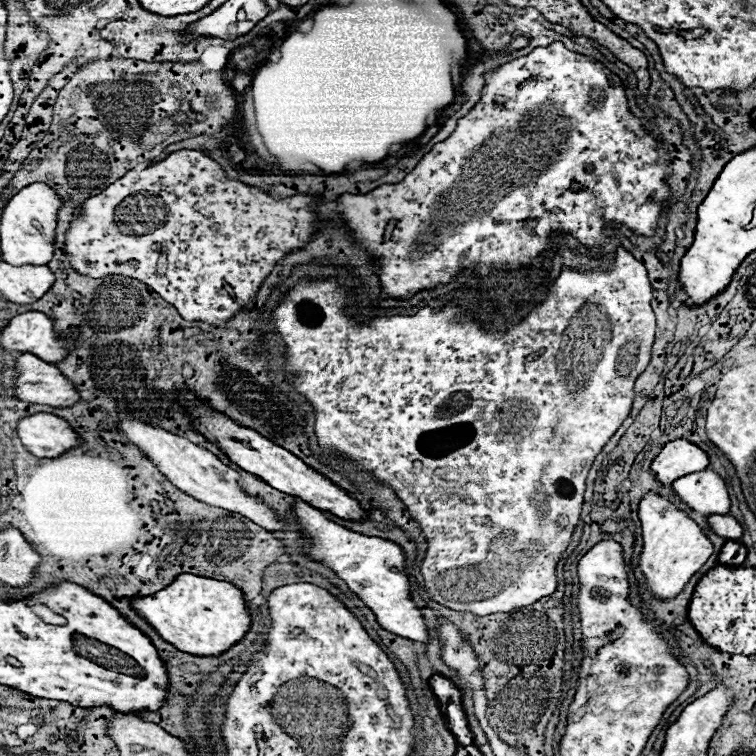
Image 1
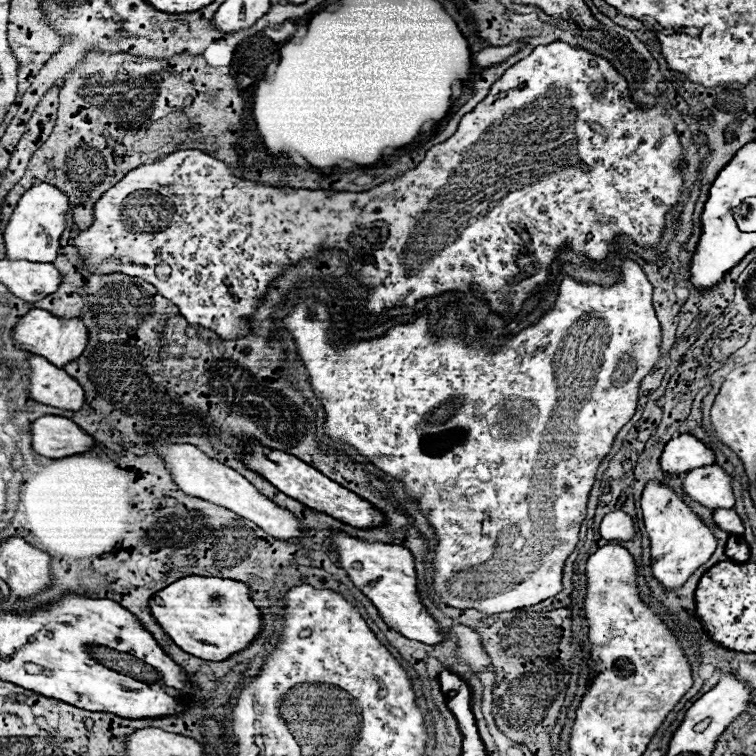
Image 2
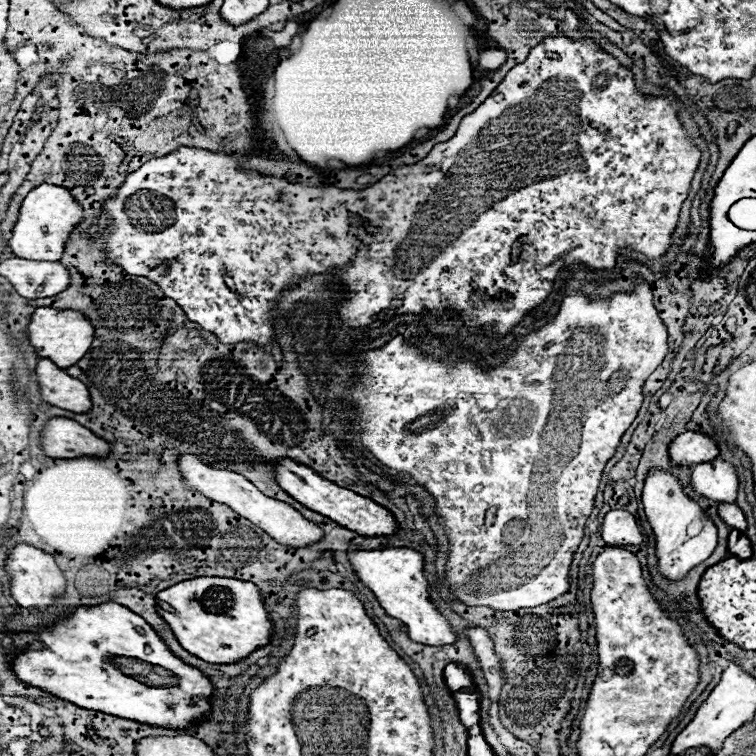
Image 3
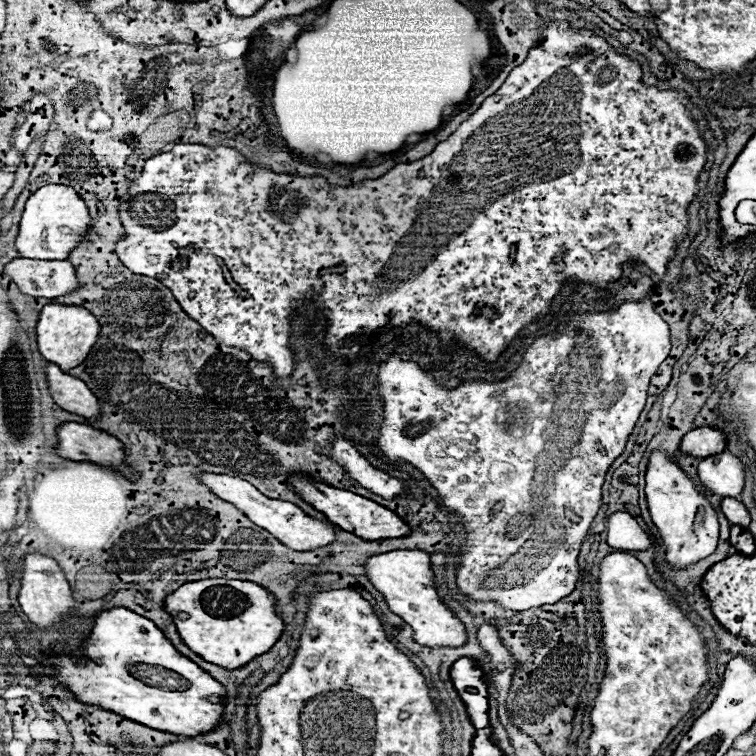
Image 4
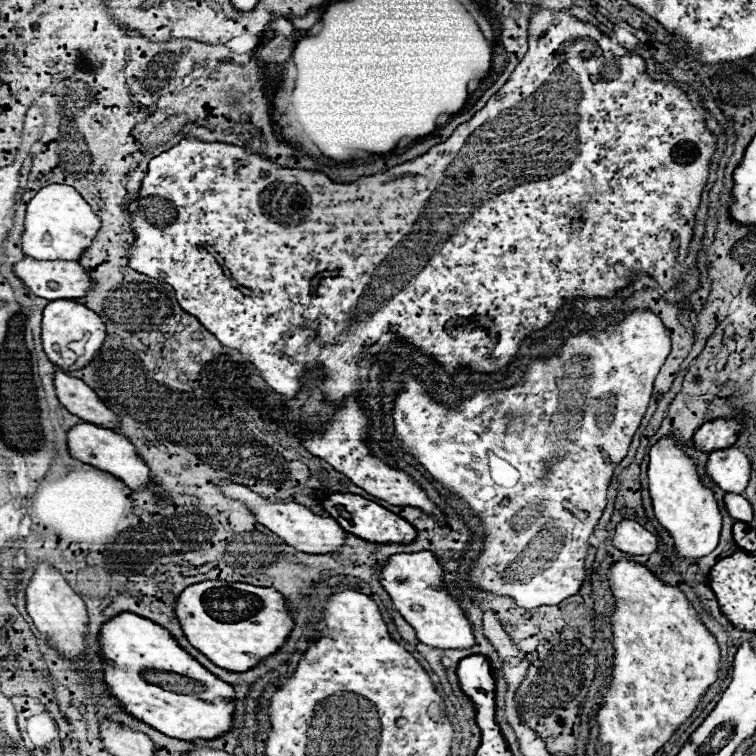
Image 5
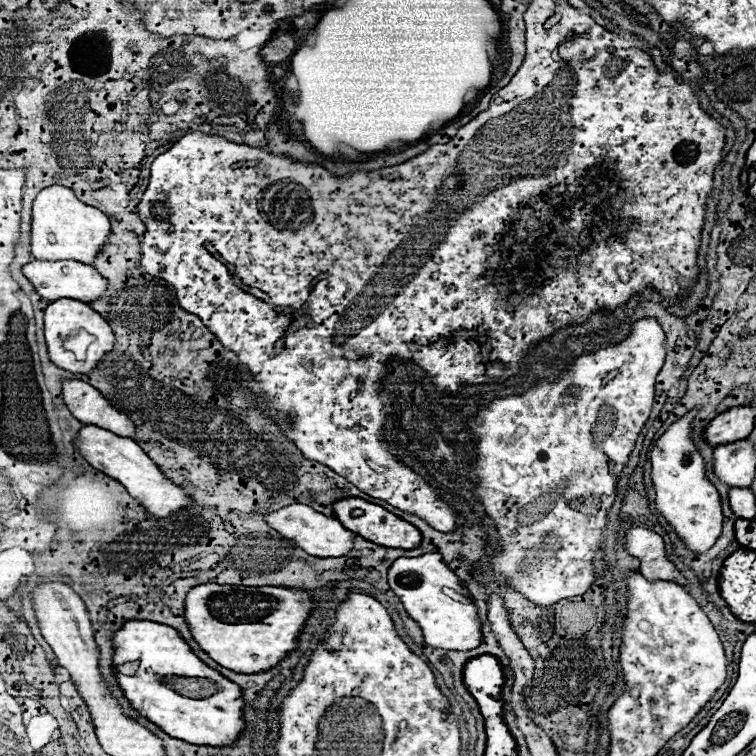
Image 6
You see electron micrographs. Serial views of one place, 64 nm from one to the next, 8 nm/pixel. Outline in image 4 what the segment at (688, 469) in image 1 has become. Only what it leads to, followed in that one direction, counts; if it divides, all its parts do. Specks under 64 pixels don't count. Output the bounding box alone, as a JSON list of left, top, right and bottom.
[678,428,726,458]

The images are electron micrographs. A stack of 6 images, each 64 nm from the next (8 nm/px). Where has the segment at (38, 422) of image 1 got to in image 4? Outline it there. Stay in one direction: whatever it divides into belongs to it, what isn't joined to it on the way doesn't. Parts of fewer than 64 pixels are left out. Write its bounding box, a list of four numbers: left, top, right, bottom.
[54,422,124,466]

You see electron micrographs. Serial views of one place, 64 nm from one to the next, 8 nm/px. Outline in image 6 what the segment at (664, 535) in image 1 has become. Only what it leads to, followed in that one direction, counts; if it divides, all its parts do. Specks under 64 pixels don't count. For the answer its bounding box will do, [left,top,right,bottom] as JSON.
[650,414,722,554]

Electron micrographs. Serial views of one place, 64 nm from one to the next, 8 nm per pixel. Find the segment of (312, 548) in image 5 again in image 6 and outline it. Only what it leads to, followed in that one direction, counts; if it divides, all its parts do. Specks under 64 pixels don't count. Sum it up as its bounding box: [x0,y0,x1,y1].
[266,504,354,558]

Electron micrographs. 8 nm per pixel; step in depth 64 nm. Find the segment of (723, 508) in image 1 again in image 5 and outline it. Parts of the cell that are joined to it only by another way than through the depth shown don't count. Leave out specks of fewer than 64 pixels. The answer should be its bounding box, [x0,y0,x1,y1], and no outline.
[706,448,750,494]

